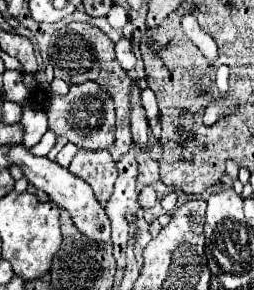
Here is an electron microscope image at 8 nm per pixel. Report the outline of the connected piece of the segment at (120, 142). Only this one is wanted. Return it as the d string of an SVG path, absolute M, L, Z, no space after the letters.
M69 22L65 28L57 30L53 36L53 48L51 56L55 58L55 76L65 80L67 84L81 84L87 80L101 82L103 88L113 96L115 110L117 110L117 128L115 128L115 144L109 148L111 156L117 160L121 158L131 146L131 132L129 132L129 72L121 68L121 64L115 58L113 42L95 26L83 24L83 22Z

